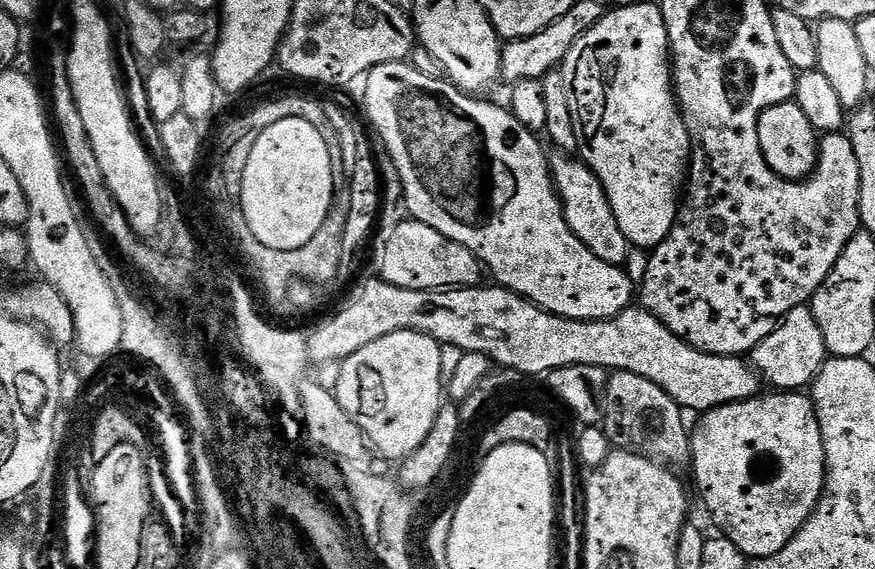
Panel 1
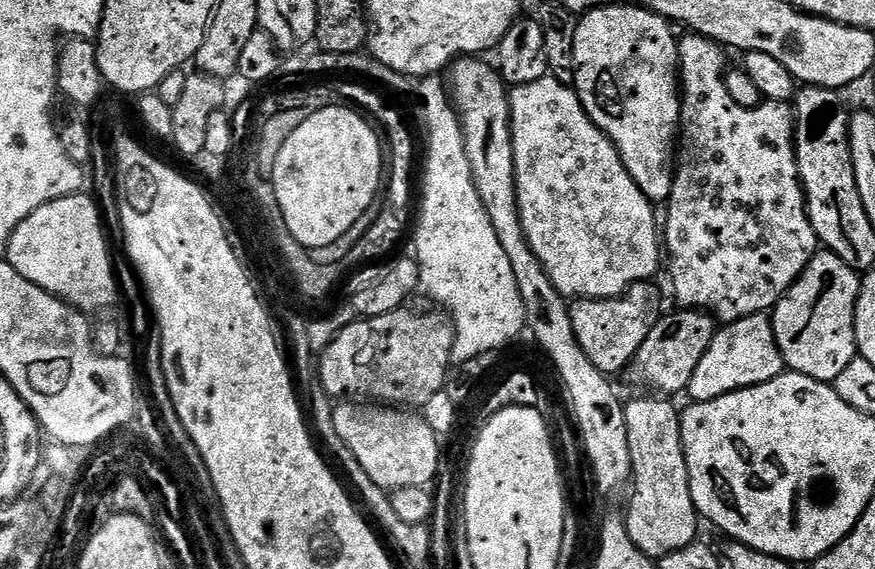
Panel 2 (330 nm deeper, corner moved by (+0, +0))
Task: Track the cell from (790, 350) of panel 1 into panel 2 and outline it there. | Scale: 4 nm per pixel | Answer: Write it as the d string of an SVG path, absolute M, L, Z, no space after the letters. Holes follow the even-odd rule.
M767 315L747 316L736 320L733 324L724 324L710 342L710 350L702 354L702 362L698 362L698 370L694 370L694 378L690 378L686 392L692 395L693 401L713 400L725 396L727 392L736 392L739 388L753 388L759 384L770 382L774 377L785 371L786 365L780 347L774 336L772 321Z

